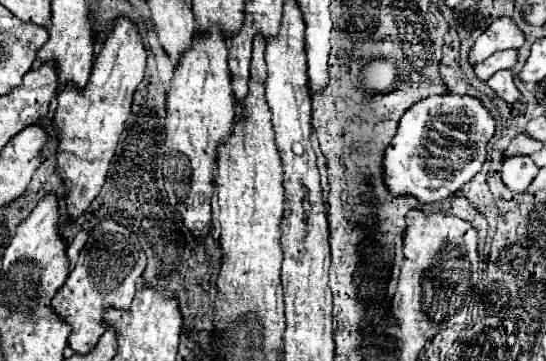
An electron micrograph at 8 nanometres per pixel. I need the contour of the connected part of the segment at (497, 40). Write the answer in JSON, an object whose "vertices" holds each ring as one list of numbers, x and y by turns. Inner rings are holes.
{"vertices":[[508,17,496,19,472,45,470,55,468,55,468,63,476,65,484,59,488,59,490,55,494,55,496,51,504,51,504,49,518,49,524,45,524,35,522,31,516,27,516,23]]}

